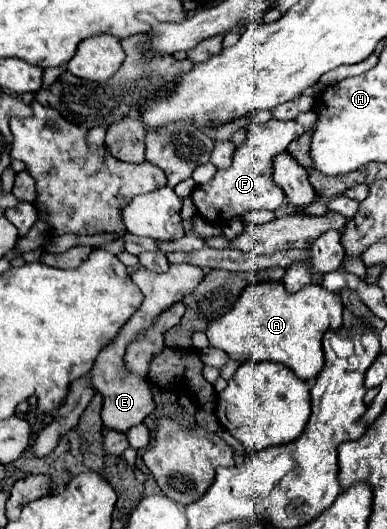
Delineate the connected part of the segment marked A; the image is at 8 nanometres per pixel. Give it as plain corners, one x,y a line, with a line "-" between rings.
258,282
248,286
226,316
210,322
210,328
206,330
210,346
224,350
238,362
282,362
298,378
306,382
314,380
324,368
322,336
326,330
342,328
344,312
338,294
316,288
320,286
308,284
300,292
290,294
282,282

